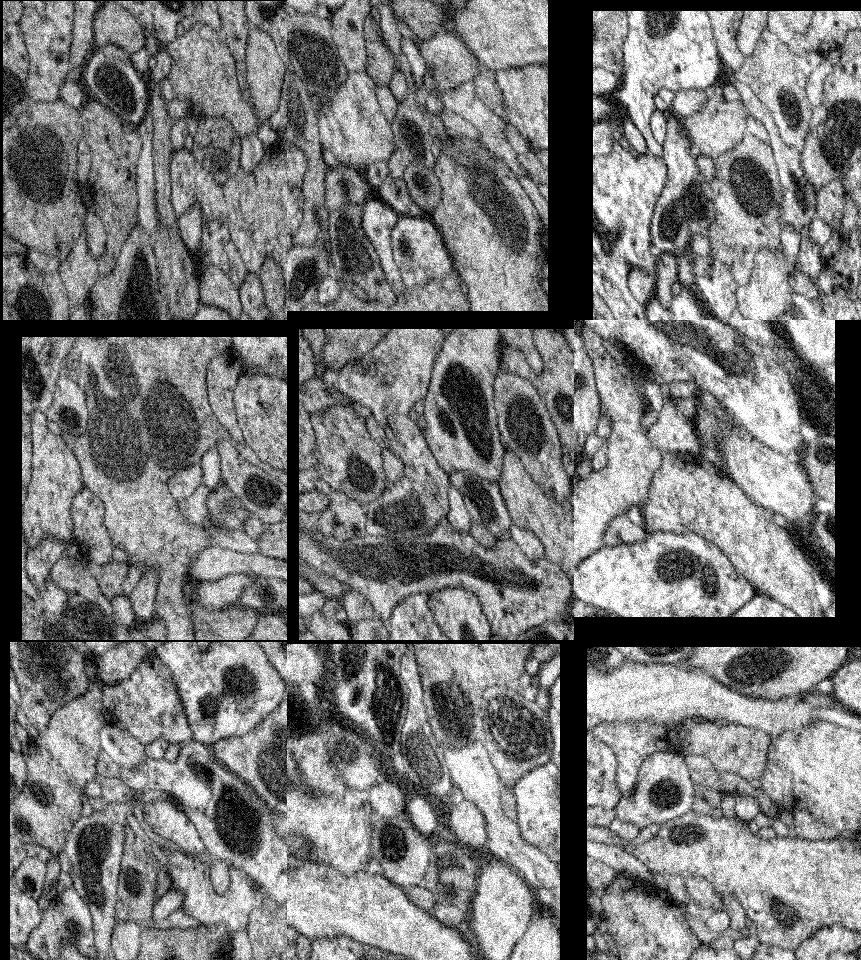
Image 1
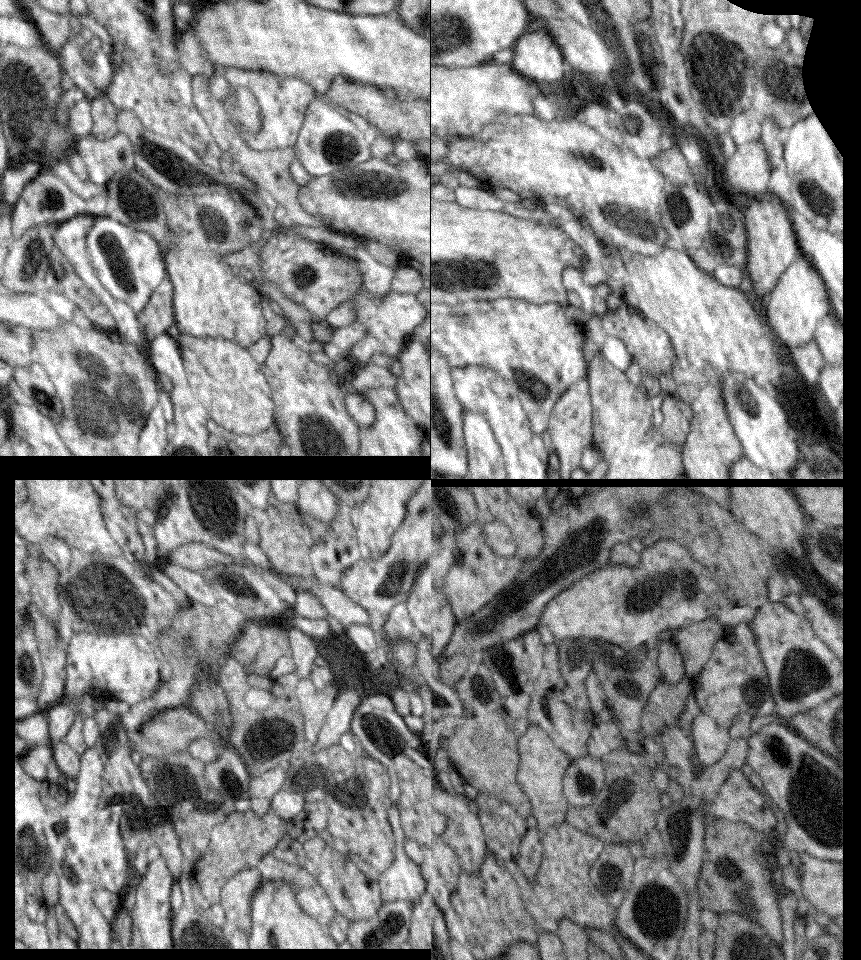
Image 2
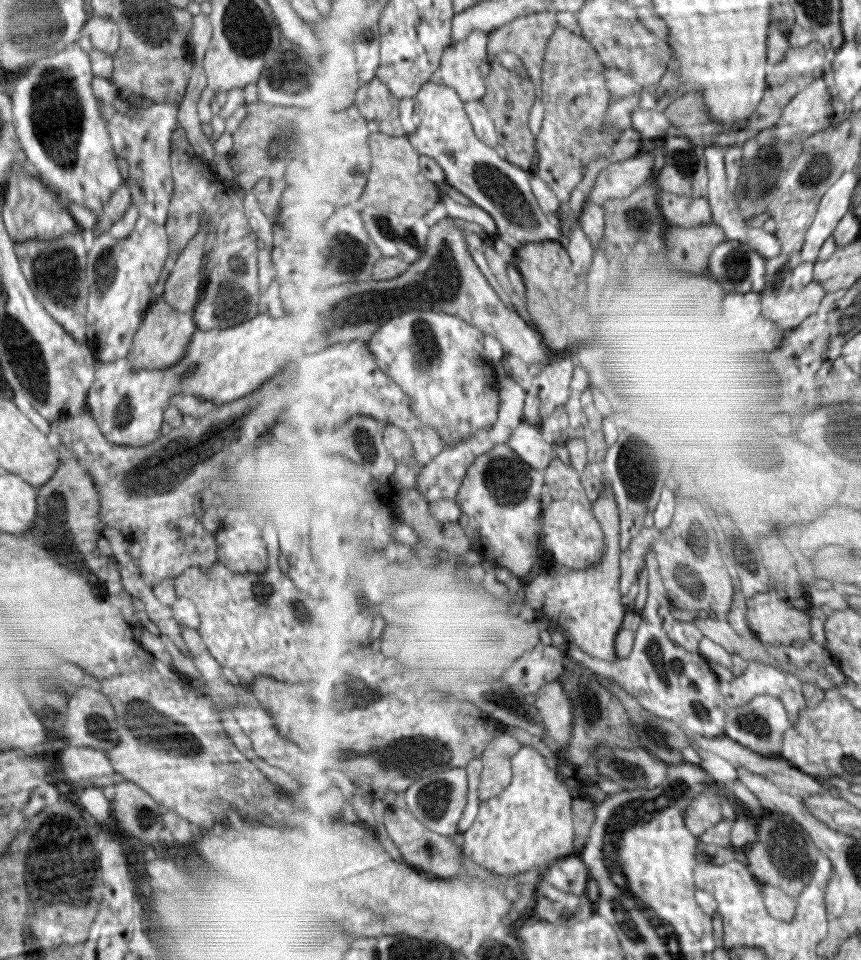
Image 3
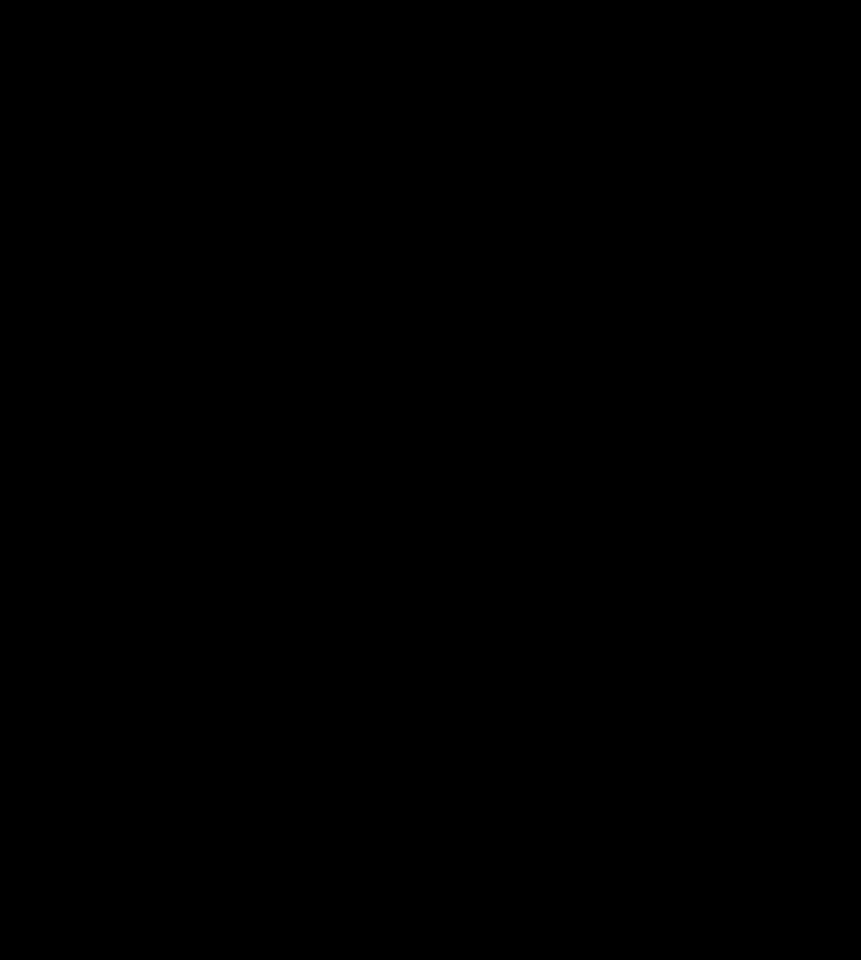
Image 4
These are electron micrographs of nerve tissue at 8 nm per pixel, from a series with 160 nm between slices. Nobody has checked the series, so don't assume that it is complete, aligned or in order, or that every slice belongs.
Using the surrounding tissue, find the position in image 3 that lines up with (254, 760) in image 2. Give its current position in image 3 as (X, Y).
(668, 196)

